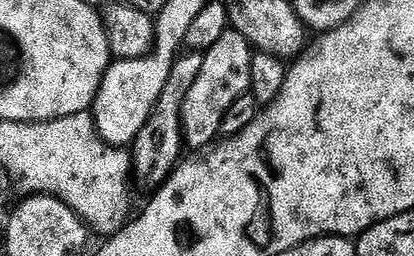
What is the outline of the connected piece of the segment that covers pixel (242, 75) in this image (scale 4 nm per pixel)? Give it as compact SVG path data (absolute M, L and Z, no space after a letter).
M228 29L218 41L204 51L200 77L192 81L188 97L182 106L182 138L190 149L205 149L219 138L222 118L234 107L234 102L250 89L252 45L239 31Z

